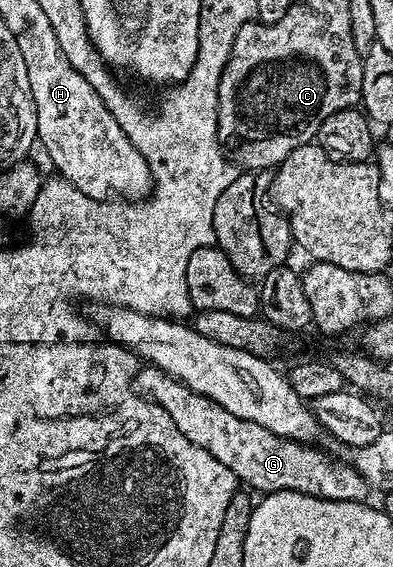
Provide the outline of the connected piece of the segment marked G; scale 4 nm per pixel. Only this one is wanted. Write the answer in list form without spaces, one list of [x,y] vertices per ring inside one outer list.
[[[148,364],[145,367],[145,370],[144,367],[137,369],[134,379],[135,389],[143,397],[158,403],[170,416],[170,420],[174,420],[178,432],[182,432],[182,436],[186,436],[186,440],[198,444],[198,448],[206,448],[206,452],[210,452],[210,456],[214,456],[214,460],[226,464],[226,468],[230,468],[230,472],[234,472],[234,476],[243,485],[245,482],[246,485],[253,486],[253,488],[248,487],[253,491],[293,490],[302,492],[306,496],[318,496],[326,500],[346,500],[347,502],[363,502],[369,497],[367,495],[370,494],[369,484],[354,469],[351,461],[344,459],[343,462],[340,458],[331,458],[330,455],[323,454],[318,448],[319,445],[316,444],[305,444],[294,442],[290,438],[280,438],[274,432],[262,428],[262,424],[254,424],[250,420],[242,420],[238,416],[234,416],[234,412],[226,412],[226,408],[222,408],[214,400],[194,392],[189,386],[182,384],[179,378],[172,378],[169,374],[164,374],[157,366]]]

